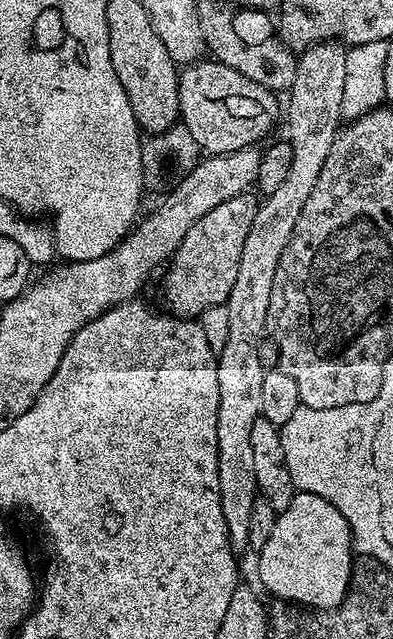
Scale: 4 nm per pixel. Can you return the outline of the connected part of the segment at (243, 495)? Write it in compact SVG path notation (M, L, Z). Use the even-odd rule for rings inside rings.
M320 44L311 46L308 50L302 51L298 55L295 63L295 79L289 91L291 97L291 107L286 107L285 122L287 118L287 134L286 141L291 143L293 148L293 168L289 168L289 176L285 176L283 183L276 188L273 193L266 195L262 199L261 204L257 208L257 212L253 216L253 224L249 224L249 236L245 236L245 245L241 247L241 260L237 267L237 281L233 284L233 292L229 292L225 303L229 312L229 337L225 339L225 348L221 348L221 352L217 355L219 367L217 368L217 392L219 393L219 403L217 404L217 484L219 485L219 499L221 500L221 516L224 517L227 535L231 541L231 548L236 552L246 551L248 549L247 541L249 540L249 520L253 516L253 508L257 501L259 489L257 488L257 476L253 476L253 448L251 447L249 432L253 428L253 424L261 416L261 391L267 375L267 370L261 366L260 357L258 355L258 346L264 341L265 331L267 330L267 313L269 312L269 296L273 292L273 276L277 276L277 264L281 264L281 252L285 252L285 244L289 244L289 236L293 236L293 228L297 224L297 216L301 216L301 208L305 208L305 200L309 200L309 192L313 192L313 184L317 184L317 176L321 176L321 168L325 168L325 156L329 156L329 148L333 148L333 140L337 137L341 129L341 96L345 89L345 56L347 50L339 44Z

